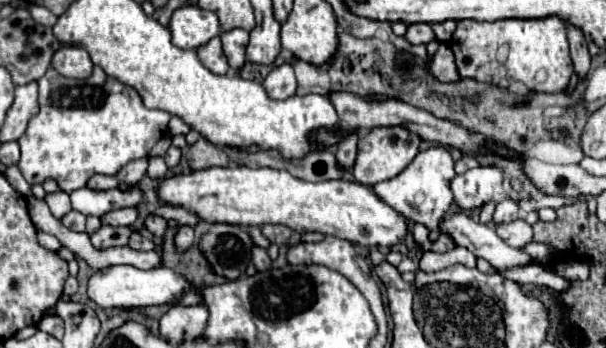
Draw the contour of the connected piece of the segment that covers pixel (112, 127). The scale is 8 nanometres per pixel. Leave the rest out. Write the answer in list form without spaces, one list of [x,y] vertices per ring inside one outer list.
[[[98,65],[90,79],[68,79],[50,67],[38,85],[40,111],[18,139],[22,153],[18,167],[30,185],[54,179],[62,191],[72,193],[94,173],[114,175],[128,161],[146,157],[168,131],[170,113],[146,109],[134,87],[108,77]]]

